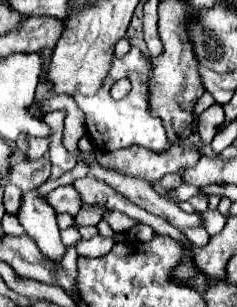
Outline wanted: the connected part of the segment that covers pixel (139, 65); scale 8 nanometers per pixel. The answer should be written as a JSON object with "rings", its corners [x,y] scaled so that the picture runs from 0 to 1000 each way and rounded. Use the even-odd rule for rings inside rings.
{"rings":[[[553,156],[544,176],[519,195],[485,189],[485,215],[468,215],[468,235],[451,241],[435,280],[418,287],[418,300],[401,313],[316,313],[333,352],[359,365],[367,430],[376,430],[376,450],[401,469],[401,482],[460,489],[460,495],[553,476],[553,469],[629,482],[646,495],[696,495],[713,482],[696,410],[688,410],[679,384],[646,365],[646,352],[629,339],[637,228],[646,228],[637,195],[612,189],[578,156]],[[502,254],[544,254],[561,287],[527,319],[477,326],[468,319],[468,280]]]}

